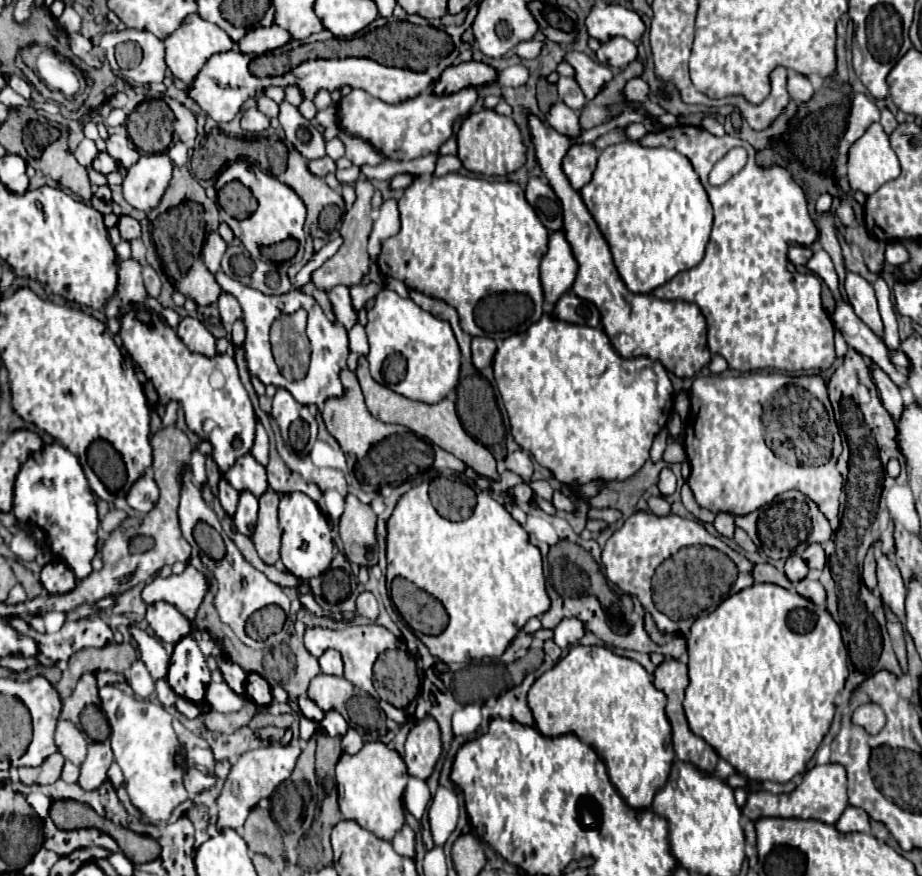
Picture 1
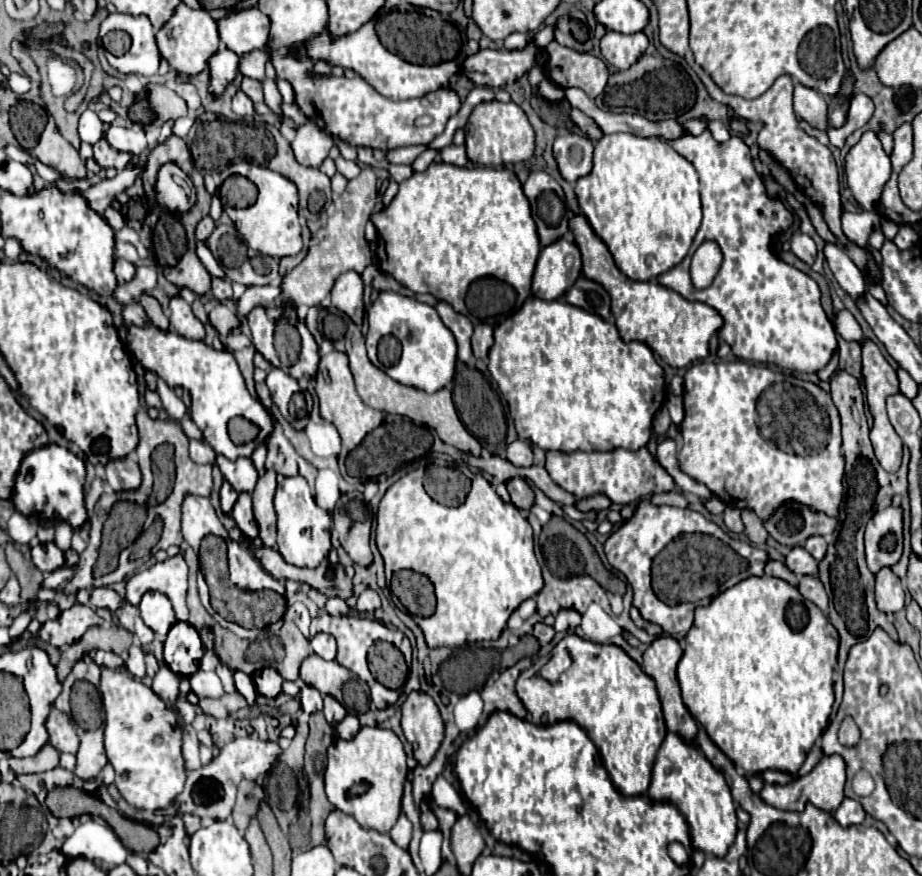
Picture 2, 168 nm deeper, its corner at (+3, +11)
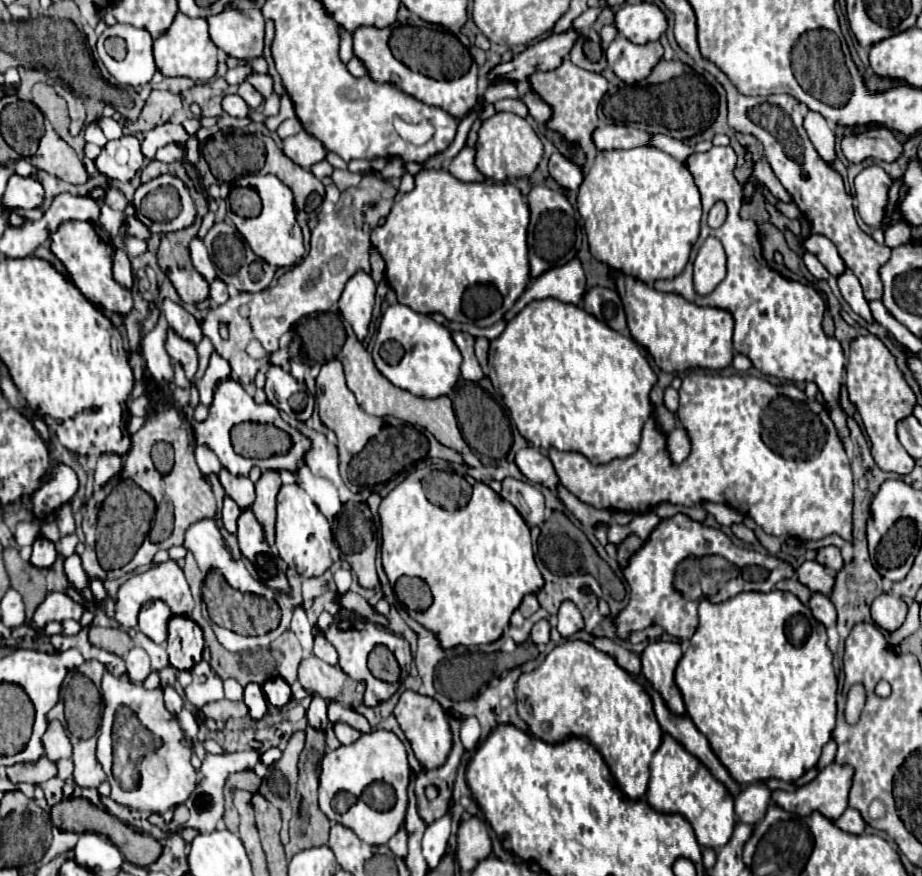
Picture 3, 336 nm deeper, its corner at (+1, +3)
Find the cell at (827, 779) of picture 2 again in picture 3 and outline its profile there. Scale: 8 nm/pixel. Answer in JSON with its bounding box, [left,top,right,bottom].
[773,762,853,820]

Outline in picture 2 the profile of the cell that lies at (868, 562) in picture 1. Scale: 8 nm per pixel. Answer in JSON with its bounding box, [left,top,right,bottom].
[865,504,903,574]

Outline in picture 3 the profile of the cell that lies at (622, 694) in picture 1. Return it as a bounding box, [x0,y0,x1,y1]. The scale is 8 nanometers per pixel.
[515,640,661,800]

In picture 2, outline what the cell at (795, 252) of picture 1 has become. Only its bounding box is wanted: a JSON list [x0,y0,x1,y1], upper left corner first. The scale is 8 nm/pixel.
[791,232,817,264]

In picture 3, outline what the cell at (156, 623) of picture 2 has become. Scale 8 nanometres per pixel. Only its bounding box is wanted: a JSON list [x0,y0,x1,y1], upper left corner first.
[139,600,173,644]

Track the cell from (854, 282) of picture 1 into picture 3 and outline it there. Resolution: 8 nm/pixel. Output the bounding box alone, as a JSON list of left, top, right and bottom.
[803,234,845,276]

